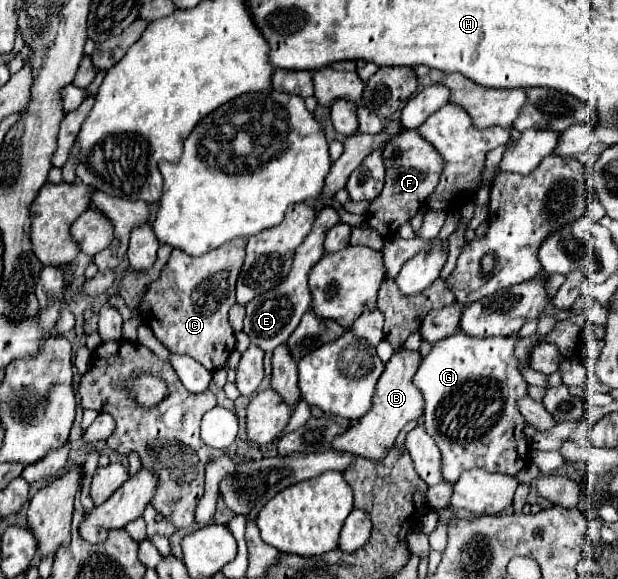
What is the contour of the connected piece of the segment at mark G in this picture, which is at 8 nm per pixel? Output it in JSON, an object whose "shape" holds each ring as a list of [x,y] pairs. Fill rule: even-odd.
{"shape":[[[456,332],[436,342],[430,354],[420,362],[414,374],[414,386],[424,396],[424,428],[436,440],[442,452],[442,482],[454,484],[456,478],[470,468],[484,468],[488,472],[500,472],[516,476],[530,460],[530,444],[524,436],[524,418],[518,414],[516,400],[526,394],[526,380],[520,374],[514,356],[516,336],[492,336],[492,338],[466,338]]]}

